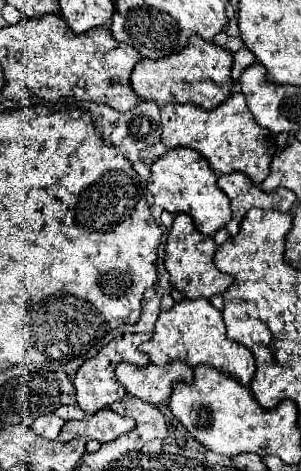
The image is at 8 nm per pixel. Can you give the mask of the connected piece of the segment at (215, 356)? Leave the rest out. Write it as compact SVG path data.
M184 298L182 302L174 304L168 312L160 312L152 338L140 344L140 350L150 356L152 364L164 366L172 360L184 360L192 368L200 364L208 364L222 374L230 374L234 380L238 380L244 386L250 384L256 370L252 352L246 346L228 340L222 312L216 310L208 300Z

